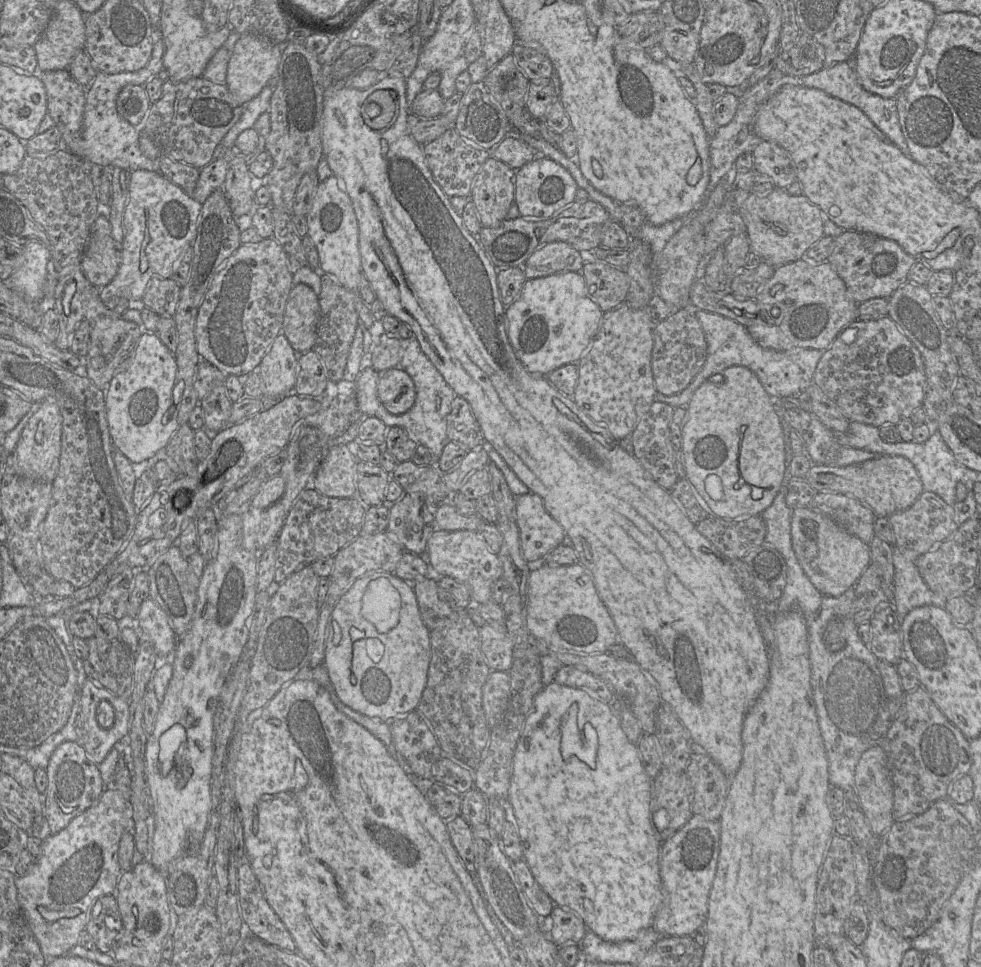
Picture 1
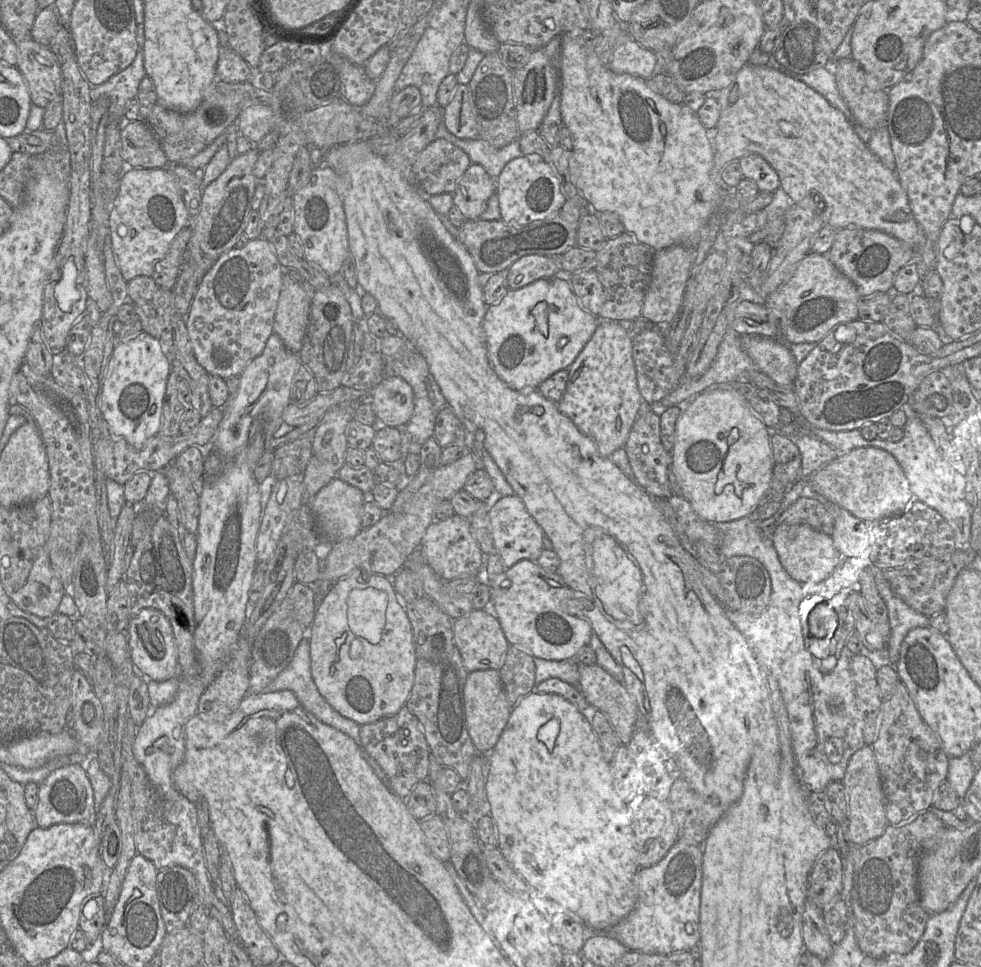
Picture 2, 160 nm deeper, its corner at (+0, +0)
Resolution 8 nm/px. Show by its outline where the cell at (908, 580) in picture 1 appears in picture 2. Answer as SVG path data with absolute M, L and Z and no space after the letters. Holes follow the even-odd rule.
M869 565L869 568L865 570L871 570L875 574L878 591L888 609L890 622L889 658L890 663L896 666L903 640L907 634L912 629L929 626L929 617L912 609L892 592L889 582L883 575L883 570L873 565Z

